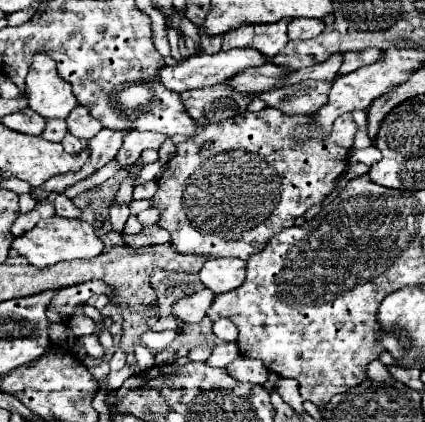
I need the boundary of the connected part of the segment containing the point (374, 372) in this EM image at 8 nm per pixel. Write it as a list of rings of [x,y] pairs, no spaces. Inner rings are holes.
[[[372,361],[370,365],[368,365],[368,379],[372,379],[372,381],[388,381],[390,379],[390,373],[388,373],[388,369],[386,369],[386,365],[384,363],[380,363],[380,361]]]

